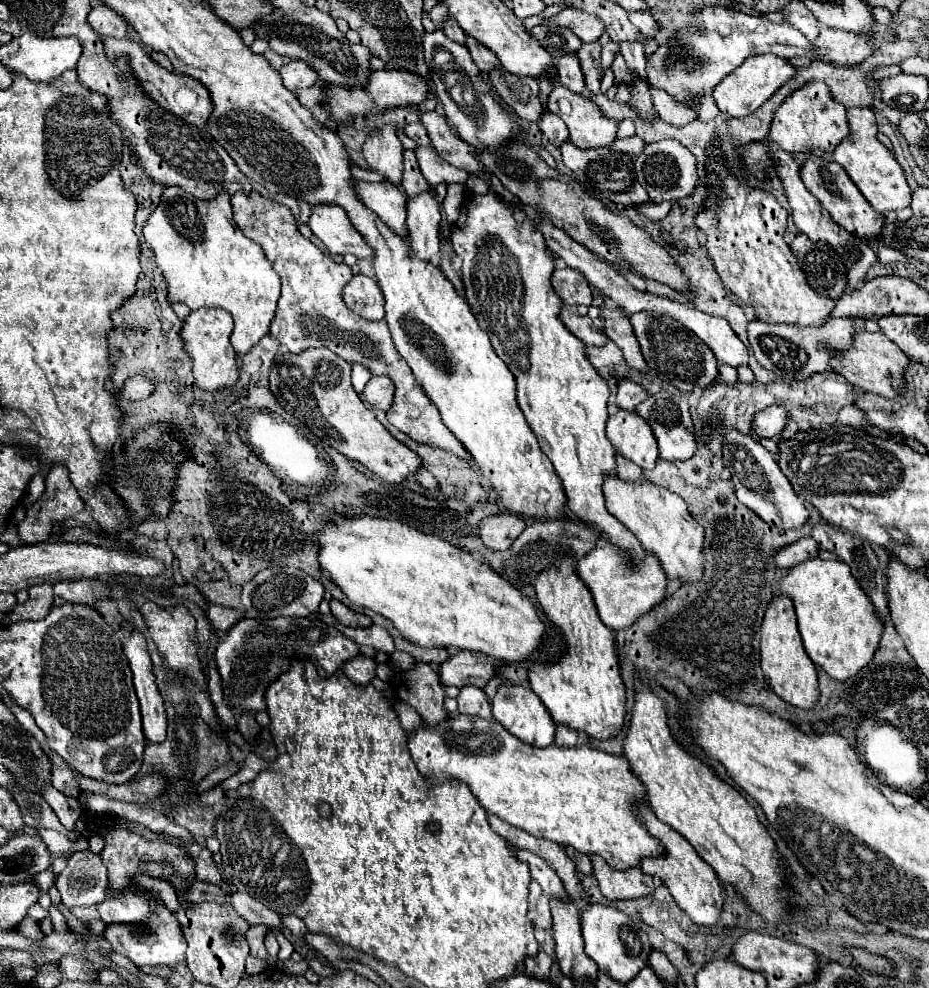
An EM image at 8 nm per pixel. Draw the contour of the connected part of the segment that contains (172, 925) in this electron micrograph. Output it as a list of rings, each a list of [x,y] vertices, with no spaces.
[[[161,903],[161,909],[157,915],[149,915],[149,921],[145,927],[141,925],[107,925],[103,931],[103,937],[111,943],[115,953],[121,953],[129,957],[137,967],[145,965],[179,965],[185,961],[185,949],[187,943],[183,939],[181,927],[173,913]]]

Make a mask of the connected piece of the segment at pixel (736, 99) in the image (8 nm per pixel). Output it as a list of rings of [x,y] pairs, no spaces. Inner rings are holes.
[[[755,55],[747,59],[741,67],[737,67],[733,73],[729,73],[715,89],[713,99],[721,113],[727,113],[731,117],[747,117],[757,107],[761,107],[791,75],[795,73],[795,67],[791,67],[783,57],[777,55]]]

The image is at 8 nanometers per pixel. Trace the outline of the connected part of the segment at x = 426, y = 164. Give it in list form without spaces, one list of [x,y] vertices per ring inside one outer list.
[[[415,147],[415,155],[421,167],[421,173],[425,175],[425,179],[429,181],[431,187],[437,187],[441,183],[451,185],[451,183],[465,183],[469,179],[469,175],[461,169],[451,167],[449,163],[445,163],[443,159],[439,159],[439,155],[435,153],[433,147]]]

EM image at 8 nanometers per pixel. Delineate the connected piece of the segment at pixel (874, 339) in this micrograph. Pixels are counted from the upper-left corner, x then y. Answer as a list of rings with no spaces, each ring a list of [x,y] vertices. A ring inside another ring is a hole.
[[[859,331],[859,335],[855,335],[855,349],[835,355],[835,359],[829,365],[833,367],[833,371],[843,375],[853,387],[881,395],[885,399],[893,399],[905,387],[905,371],[909,363],[911,363],[909,357],[895,343],[891,343],[881,331],[877,333]]]

